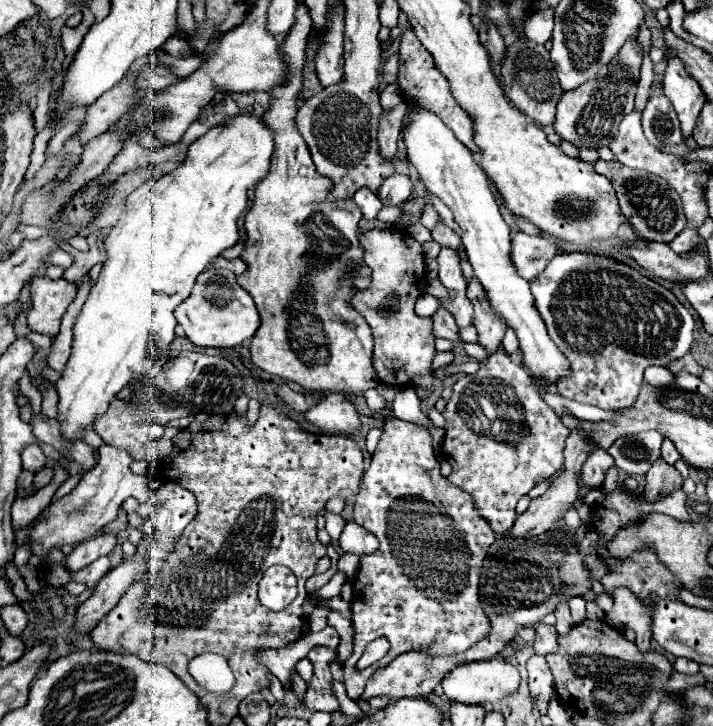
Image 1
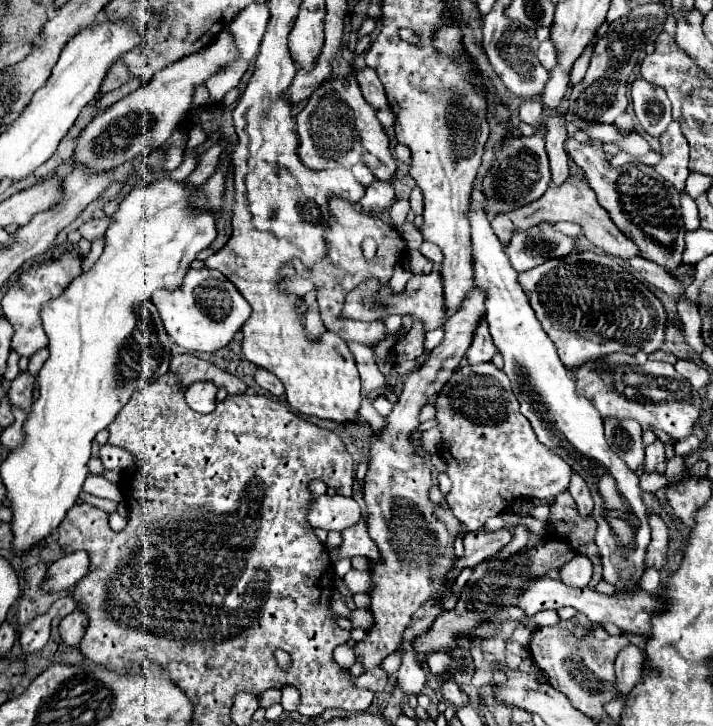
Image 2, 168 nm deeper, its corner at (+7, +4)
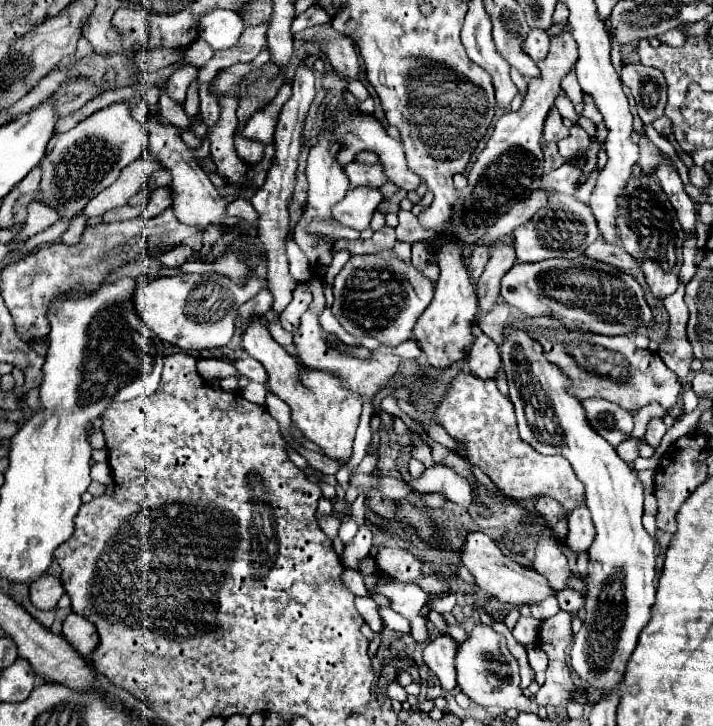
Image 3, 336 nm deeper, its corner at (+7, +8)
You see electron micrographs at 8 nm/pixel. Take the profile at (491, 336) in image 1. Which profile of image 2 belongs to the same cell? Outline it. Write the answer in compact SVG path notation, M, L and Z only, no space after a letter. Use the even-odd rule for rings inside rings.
M481 319L481 325L477 325L477 333L473 335L473 345L469 345L467 359L469 363L485 363L485 361L491 361L495 353L497 353L497 347L489 337L489 329L485 321Z

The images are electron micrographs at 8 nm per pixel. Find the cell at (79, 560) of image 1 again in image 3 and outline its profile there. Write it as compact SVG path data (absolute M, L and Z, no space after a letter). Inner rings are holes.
M43 575L41 579L29 585L29 599L41 611L55 609L63 593L65 593L63 583L57 577L49 577L49 575Z

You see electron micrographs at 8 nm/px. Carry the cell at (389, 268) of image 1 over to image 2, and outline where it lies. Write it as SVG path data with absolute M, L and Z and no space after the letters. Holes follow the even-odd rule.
M333 197L329 201L329 211L331 211L331 219L329 219L329 231L325 233L327 241L329 241L329 253L311 269L307 271L301 263L295 263L295 269L301 277L311 279L317 287L319 287L319 313L321 319L325 323L325 327L337 335L341 335L345 341L355 341L361 345L367 345L369 349L375 349L379 343L383 341L403 341L405 339L405 327L399 327L397 331L387 331L383 321L353 321L353 319L343 319L341 317L341 309L343 309L343 301L345 295L355 289L357 285L361 285L361 281L367 279L377 279L381 283L389 283L389 279L393 277L393 269L395 265L401 261L403 257L403 249L405 249L405 239L397 233L395 227L383 223L381 219L373 217L373 215L365 215L359 213L351 203L341 201L339 197ZM365 239L373 239L377 243L377 255L375 259L367 261L361 253L361 243Z

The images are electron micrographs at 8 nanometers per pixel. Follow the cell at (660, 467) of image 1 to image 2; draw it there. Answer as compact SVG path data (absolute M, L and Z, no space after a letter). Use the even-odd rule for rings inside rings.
M655 441L653 445L645 447L645 473L653 473L659 463L665 461L665 445Z

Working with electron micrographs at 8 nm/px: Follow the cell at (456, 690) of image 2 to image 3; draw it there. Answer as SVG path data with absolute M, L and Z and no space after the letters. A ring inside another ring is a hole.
M439 635L431 639L423 649L423 663L439 677L441 687L445 691L453 691L457 687L455 669L453 669L455 651L457 651L457 641L447 635Z

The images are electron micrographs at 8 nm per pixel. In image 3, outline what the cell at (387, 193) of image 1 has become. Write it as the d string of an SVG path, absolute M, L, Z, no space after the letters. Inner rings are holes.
M355 187L353 191L347 191L345 199L333 207L333 219L355 231L365 231L381 199L383 195L379 189Z

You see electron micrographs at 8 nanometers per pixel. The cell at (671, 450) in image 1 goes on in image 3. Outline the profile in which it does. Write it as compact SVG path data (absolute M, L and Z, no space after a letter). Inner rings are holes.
M627 439L617 447L617 455L625 461L625 463L633 463L637 459L637 445L641 443L641 439Z

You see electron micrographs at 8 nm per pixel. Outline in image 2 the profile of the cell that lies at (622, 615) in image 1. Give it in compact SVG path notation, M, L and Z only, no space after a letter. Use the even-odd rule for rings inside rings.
M627 645L615 661L617 669L617 691L629 693L645 675L645 655L637 645Z

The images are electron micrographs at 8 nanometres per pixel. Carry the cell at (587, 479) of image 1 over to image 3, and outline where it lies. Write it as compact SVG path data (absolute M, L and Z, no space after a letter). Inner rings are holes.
M581 503L569 517L569 533L563 539L563 545L573 553L583 553L593 543L593 537L595 537L595 529L589 517L589 509L585 507L585 503Z

